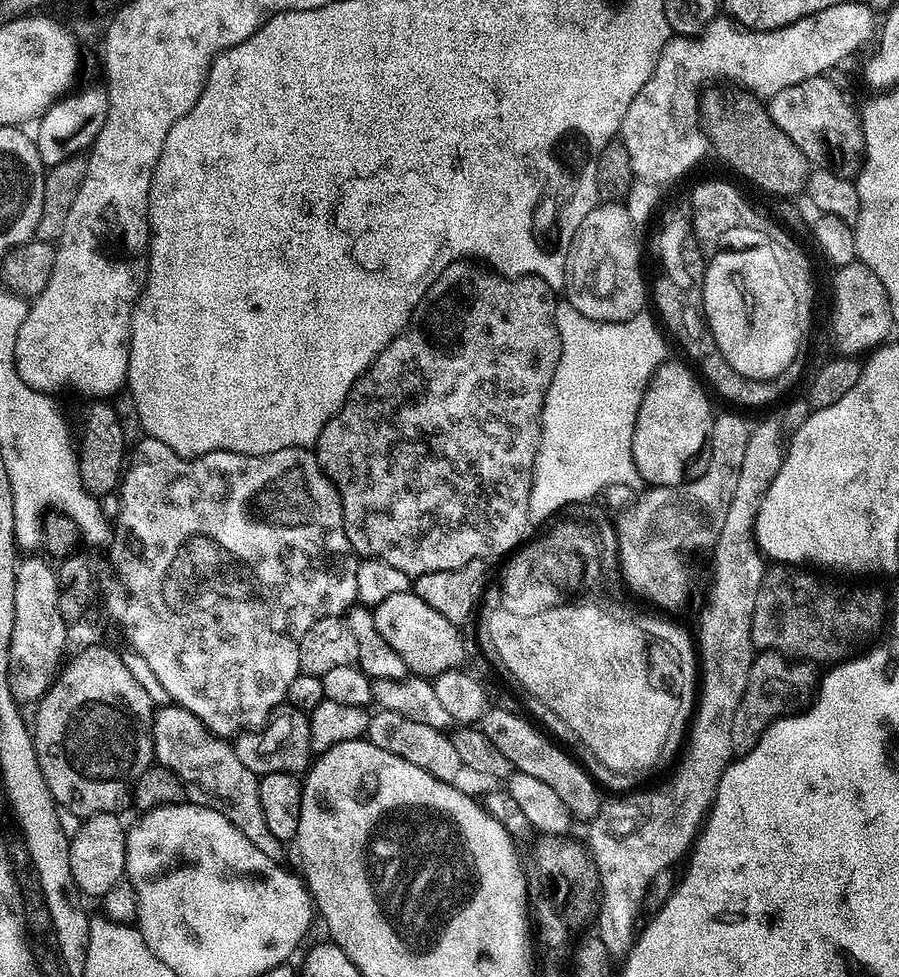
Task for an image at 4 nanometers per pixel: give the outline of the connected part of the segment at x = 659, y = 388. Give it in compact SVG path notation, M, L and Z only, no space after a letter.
M669 358L658 366L644 391L634 426L632 453L636 475L648 486L674 486L698 478L708 469L712 457L708 441L714 415L708 401L710 392L701 377L694 374L683 359L680 360Z

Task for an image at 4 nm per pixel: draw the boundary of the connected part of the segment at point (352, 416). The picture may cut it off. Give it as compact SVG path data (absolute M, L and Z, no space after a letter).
M457 262L451 264L446 271L437 275L436 281L428 287L428 293L420 299L419 306L412 313L410 327L401 332L399 336L393 338L391 343L386 345L377 354L375 360L368 365L368 371L353 384L352 390L348 393L348 398L345 400L344 405L328 421L327 426L322 429L314 445L314 451L321 468L330 477L332 483L336 485L336 489L340 494L342 510L344 511L346 538L350 538L350 546L356 551L357 557L390 562L390 566L397 567L398 570L402 570L404 574L413 578L422 574L434 574L434 570L454 570L455 568L461 568L462 566L466 566L466 562L470 562L471 560L487 560L492 562L495 561L495 556L501 556L501 558L507 557L529 539L530 533L528 531L533 531L534 528L532 519L530 518L532 467L536 461L538 446L540 445L540 419L542 418L544 403L546 402L546 390L550 390L550 382L554 378L554 370L558 370L558 362L560 361L560 335L558 334L558 326L556 325L556 305L558 303L558 297L556 297L557 293L553 288L541 276L505 278L499 274L491 274L488 272L484 274L474 268L477 267L471 266L466 262Z

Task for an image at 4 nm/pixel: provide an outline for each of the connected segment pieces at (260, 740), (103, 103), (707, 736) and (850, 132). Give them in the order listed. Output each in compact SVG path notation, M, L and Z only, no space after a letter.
M287 702L280 705L268 718L268 723L263 728L241 733L235 739L234 747L238 754L238 762L246 766L256 777L266 774L282 774L291 772L293 774L307 773L313 759L314 753L310 742L309 713L298 710L294 705Z
M107 87L80 88L77 92L72 90L61 96L44 111L44 115L39 117L38 123L35 125L37 128L36 132L34 131L34 141L38 154L41 155L41 162L45 166L53 166L64 159L91 149L106 122L107 113Z
M768 418L762 421L760 424L756 424L751 432L750 441L746 444L746 455L742 458L742 469L738 476L738 487L734 492L734 498L731 499L730 511L726 514L726 520L723 523L722 530L719 532L719 538L716 539L712 548L712 554L714 554L714 564L716 566L716 586L712 587L708 600L702 610L700 616L700 630L698 632L698 640L700 646L703 649L700 653L700 696L696 706L695 714L693 715L694 722L688 736L688 742L686 748L682 754L682 758L679 760L676 766L676 772L664 783L650 789L642 790L640 792L632 792L629 796L620 796L617 800L605 799L601 803L600 809L591 817L592 825L588 828L588 842L586 841L586 848L591 853L591 858L597 866L597 873L600 875L600 887L598 895L598 913L600 917L596 920L595 931L600 936L603 945L606 946L609 954L613 958L623 958L627 956L628 951L631 950L633 944L636 943L636 937L638 935L638 923L636 919L640 916L640 903L644 900L644 895L648 892L648 883L655 878L659 872L664 872L680 855L683 857L685 853L689 851L690 845L697 839L701 826L712 807L713 802L716 800L718 786L721 784L722 774L725 773L729 765L735 759L736 751L733 746L733 726L734 717L737 713L738 706L744 700L746 686L749 682L750 666L756 657L756 647L752 641L752 626L753 626L753 612L756 609L757 594L763 584L763 578L766 574L766 567L764 568L764 558L759 548L756 546L755 537L755 518L758 510L761 508L762 498L766 494L766 490L770 488L770 483L773 482L777 476L778 470L781 469L781 462L783 460L786 451L786 432L784 436L784 430L780 421L774 418Z
M816 76L790 86L769 99L769 119L787 132L795 132L803 126L814 126L814 134L805 137L795 133L793 140L806 154L809 163L823 165L832 173L853 179L859 171L860 157L864 149L863 125L859 116L842 100L841 90L826 76Z

